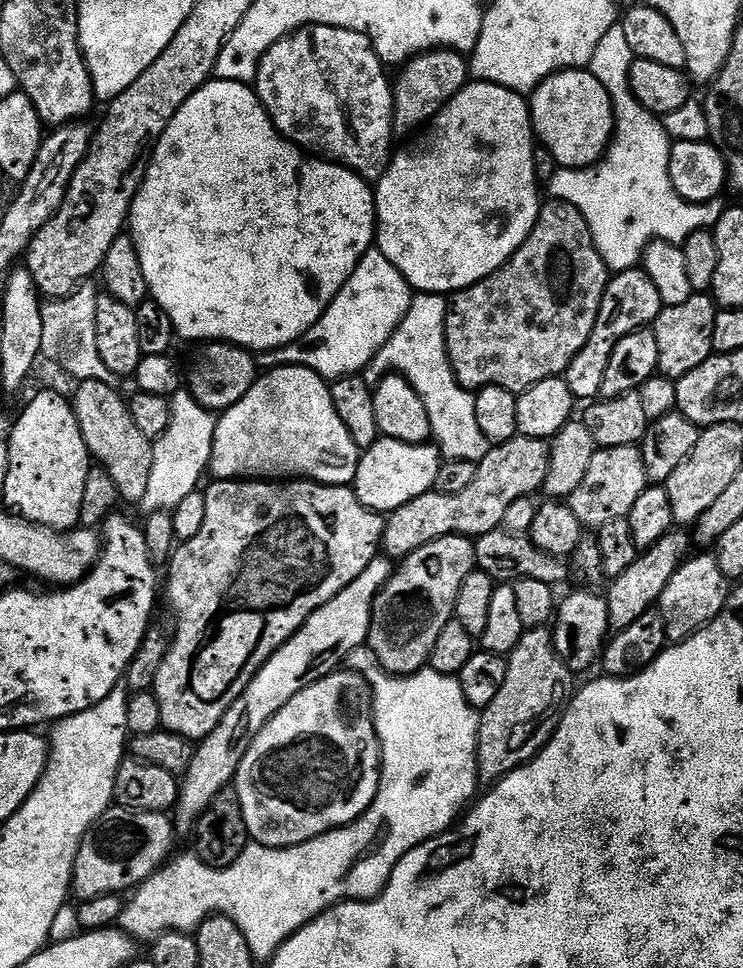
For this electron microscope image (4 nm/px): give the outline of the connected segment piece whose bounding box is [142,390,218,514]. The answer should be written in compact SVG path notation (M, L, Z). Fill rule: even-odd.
M187 390L171 393L170 403L170 426L166 426L166 430L152 446L154 462L142 501L142 507L148 514L173 510L188 494L197 491L201 487L200 479L203 478L204 472L206 476L212 462L212 439L218 419L217 413L199 404Z

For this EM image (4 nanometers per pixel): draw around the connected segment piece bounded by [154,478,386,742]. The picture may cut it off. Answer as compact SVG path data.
M237 478L235 480L218 480L213 479L212 485L206 488L204 492L205 504L206 504L206 518L205 522L202 523L202 528L195 534L194 537L189 540L183 541L173 551L170 557L170 563L167 565L168 568L168 600L172 603L171 615L176 621L176 633L172 636L172 645L170 650L166 654L166 658L162 662L162 666L158 670L156 675L156 683L154 685L154 691L158 702L162 706L162 725L167 731L173 732L174 734L182 734L187 740L193 742L199 742L204 739L205 736L210 735L216 726L222 722L222 718L230 710L230 706L234 706L234 702L241 699L245 694L244 691L249 691L252 688L252 679L258 674L260 667L269 660L278 649L284 646L284 643L292 637L301 626L311 618L314 613L317 612L322 606L326 606L326 602L330 602L330 598L334 598L342 590L346 590L346 586L350 586L350 582L354 582L354 578L358 578L358 574L362 574L362 570L366 570L366 566L370 566L372 560L377 559L378 553L382 548L382 541L384 539L384 525L386 523L385 517L381 513L374 512L368 509L366 506L360 504L356 493L351 487L341 486L339 484L318 484L310 480L297 480L295 478L289 479L287 482L269 482L264 478Z

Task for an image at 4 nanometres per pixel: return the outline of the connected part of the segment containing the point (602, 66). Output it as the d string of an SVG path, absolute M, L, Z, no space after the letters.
M617 22L613 28L606 30L606 35L598 46L594 46L594 58L590 65L590 71L606 90L612 99L612 109L616 115L616 130L612 134L612 143L608 151L598 161L588 168L561 168L555 169L548 188L551 195L557 200L574 206L586 218L590 234L594 238L596 248L600 252L609 270L613 273L625 272L637 267L643 261L644 252L649 244L655 240L665 240L671 244L683 245L686 238L695 232L715 229L716 223L724 212L725 205L720 202L706 204L692 204L689 200L683 200L674 190L674 182L670 178L670 154L673 141L670 139L664 121L659 115L652 113L640 104L634 96L630 84L631 66L634 61L630 42L626 39L626 30L623 23Z

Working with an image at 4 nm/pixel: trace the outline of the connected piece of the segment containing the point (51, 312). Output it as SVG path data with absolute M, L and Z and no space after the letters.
M75 297L52 298L41 303L42 352L41 355L58 364L77 381L94 380L105 382L111 389L121 389L123 377L110 372L98 352L95 328L97 306L94 302L77 304Z

